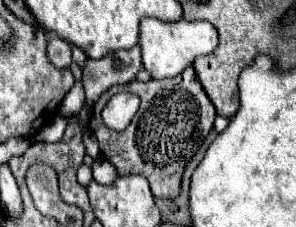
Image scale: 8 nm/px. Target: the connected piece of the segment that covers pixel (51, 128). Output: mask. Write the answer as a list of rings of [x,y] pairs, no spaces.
[[[56,117],[52,123],[48,123],[44,129],[40,129],[34,137],[32,137],[32,143],[56,143],[62,139],[64,135],[64,129],[66,129],[68,121],[64,117]]]

